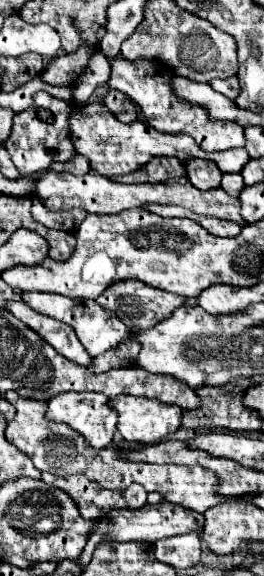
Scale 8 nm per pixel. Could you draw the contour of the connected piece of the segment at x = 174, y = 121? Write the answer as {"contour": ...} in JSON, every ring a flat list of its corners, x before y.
{"contour":[[121,55,111,59,111,79,109,87,129,95,141,109,151,127,155,127,161,133,189,133,197,145,205,151,223,151,233,147,243,147,245,137,241,133,241,125,229,123,229,121,213,121,209,113,198,105,194,105,173,93,173,71,155,59,135,59,129,61]]}

